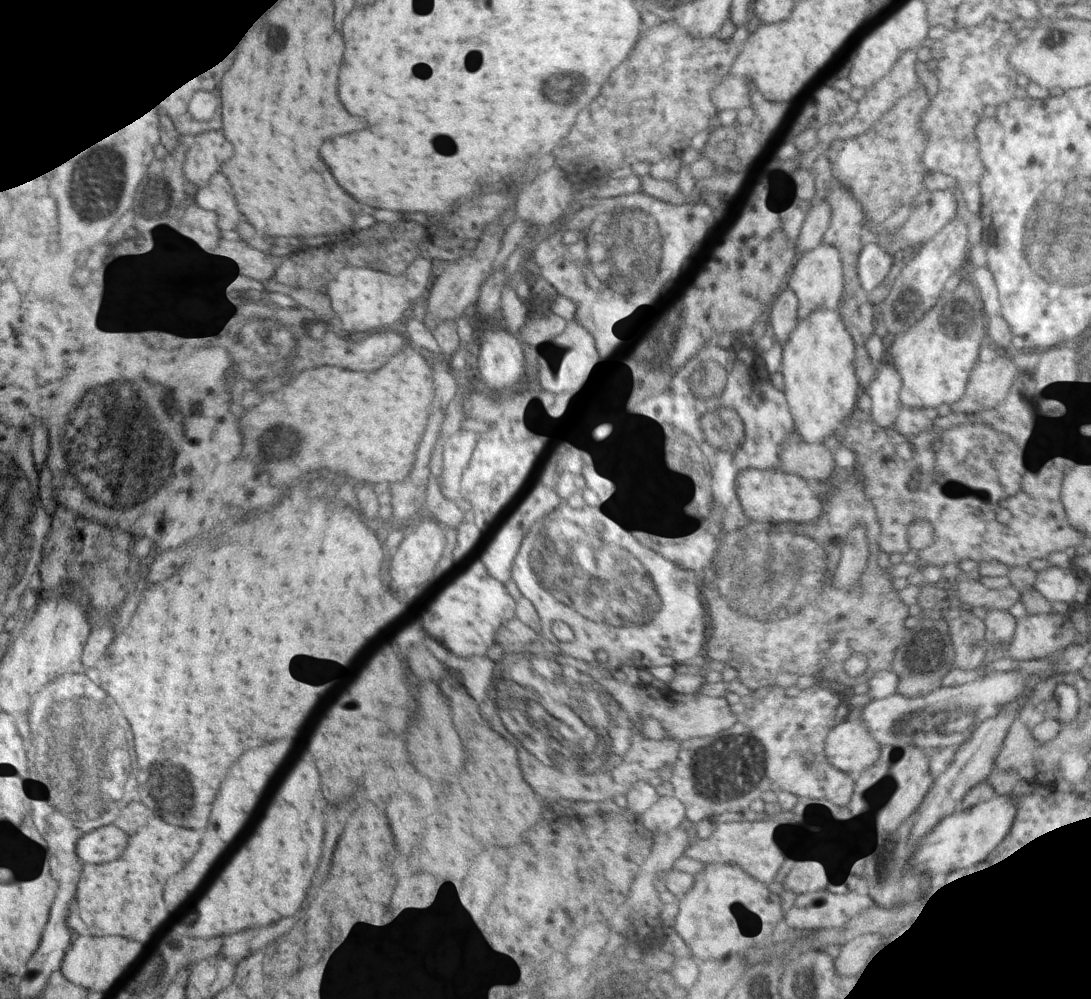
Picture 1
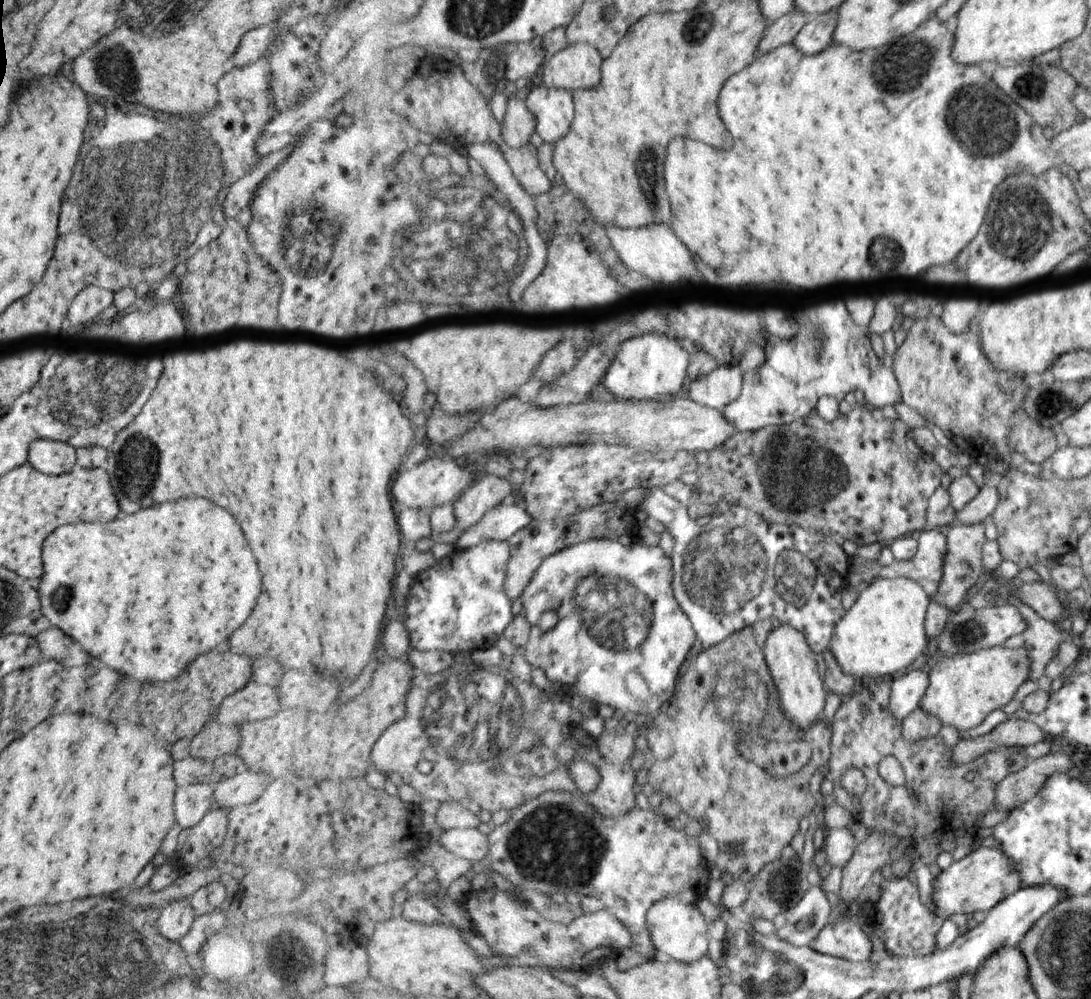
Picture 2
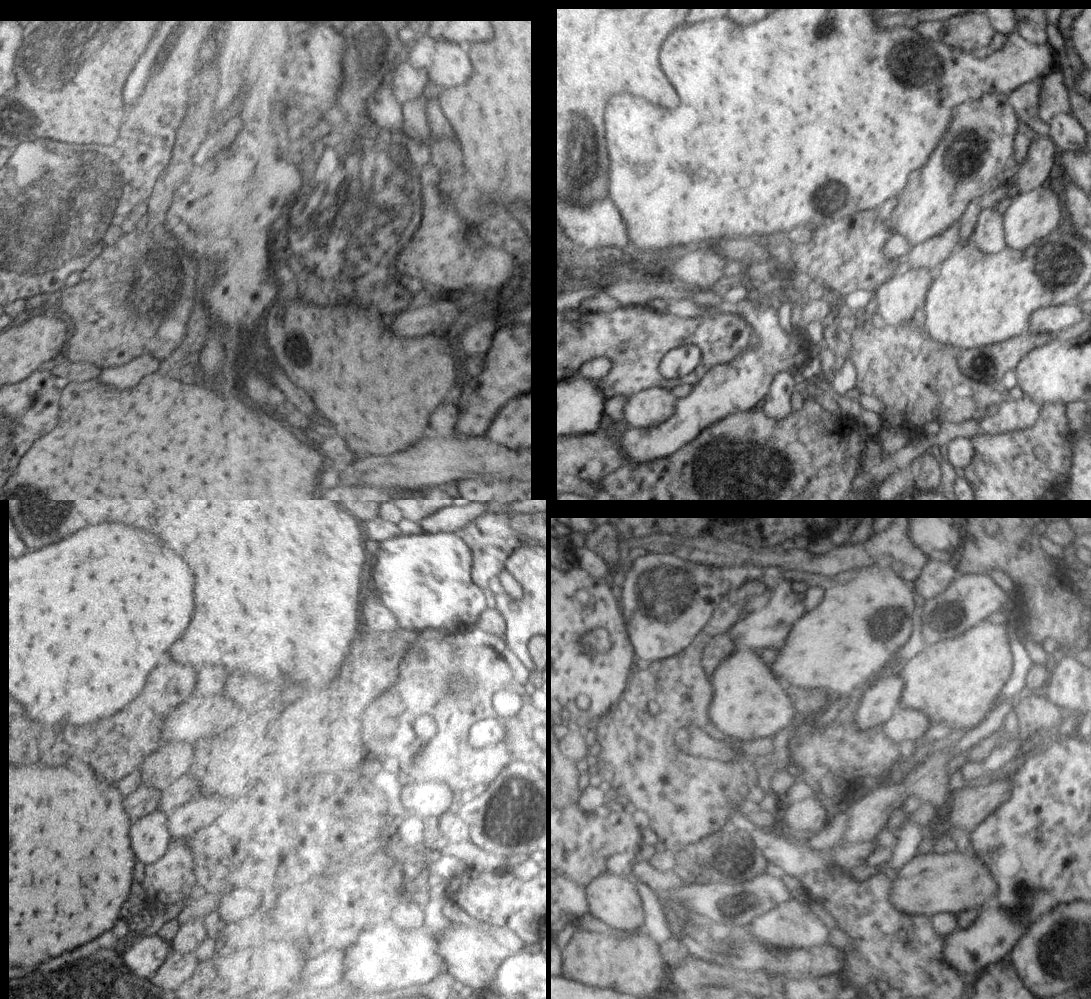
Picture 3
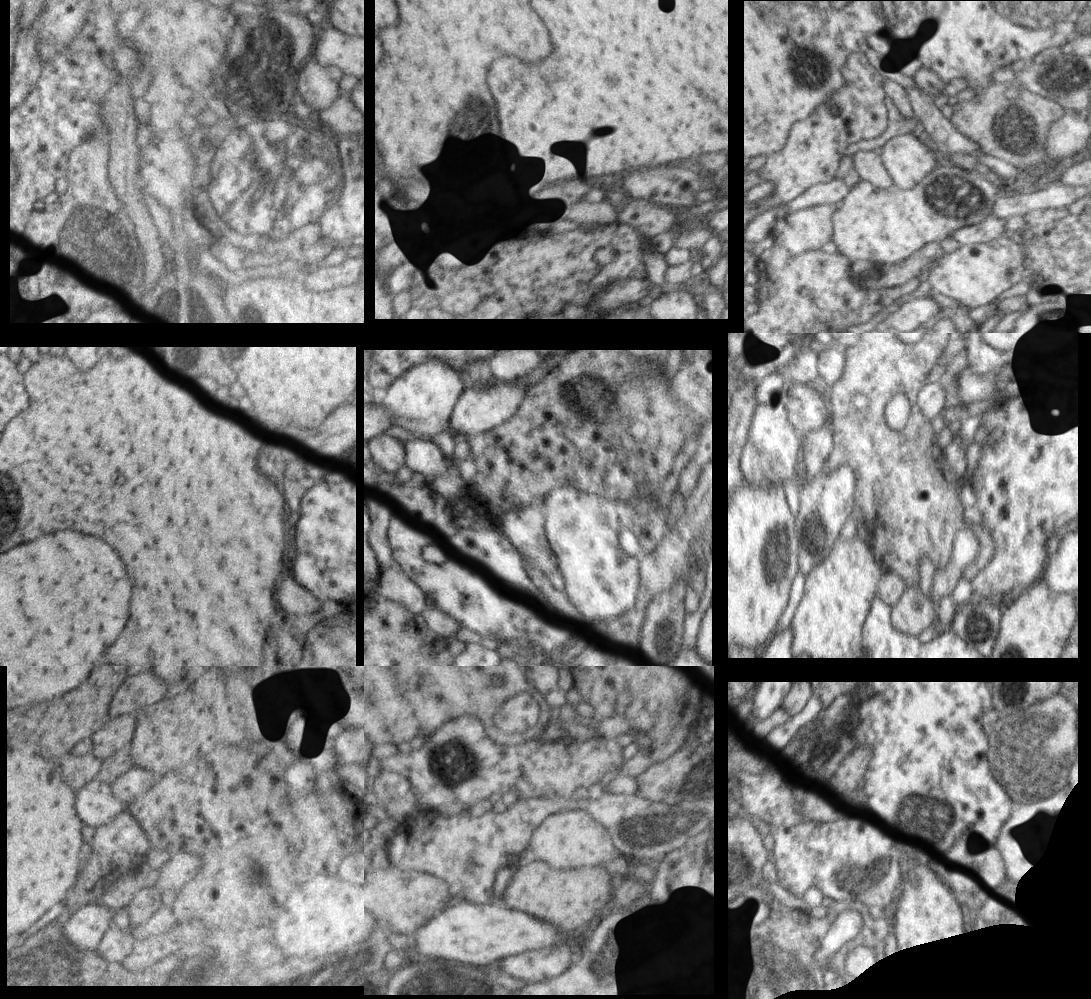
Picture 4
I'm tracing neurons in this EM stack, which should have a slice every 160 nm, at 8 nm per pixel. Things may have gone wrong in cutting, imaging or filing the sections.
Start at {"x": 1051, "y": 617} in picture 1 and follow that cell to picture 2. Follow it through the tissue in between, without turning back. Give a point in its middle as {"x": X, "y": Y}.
{"x": 845, "y": 939}

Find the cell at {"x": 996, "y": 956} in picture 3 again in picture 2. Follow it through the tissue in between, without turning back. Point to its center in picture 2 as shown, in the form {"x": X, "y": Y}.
{"x": 774, "y": 974}

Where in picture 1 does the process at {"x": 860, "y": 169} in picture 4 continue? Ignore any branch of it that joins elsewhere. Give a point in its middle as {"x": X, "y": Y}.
{"x": 773, "y": 7}

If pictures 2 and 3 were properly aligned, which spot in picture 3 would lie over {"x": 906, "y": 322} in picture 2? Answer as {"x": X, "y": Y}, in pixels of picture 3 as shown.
{"x": 855, "y": 307}

